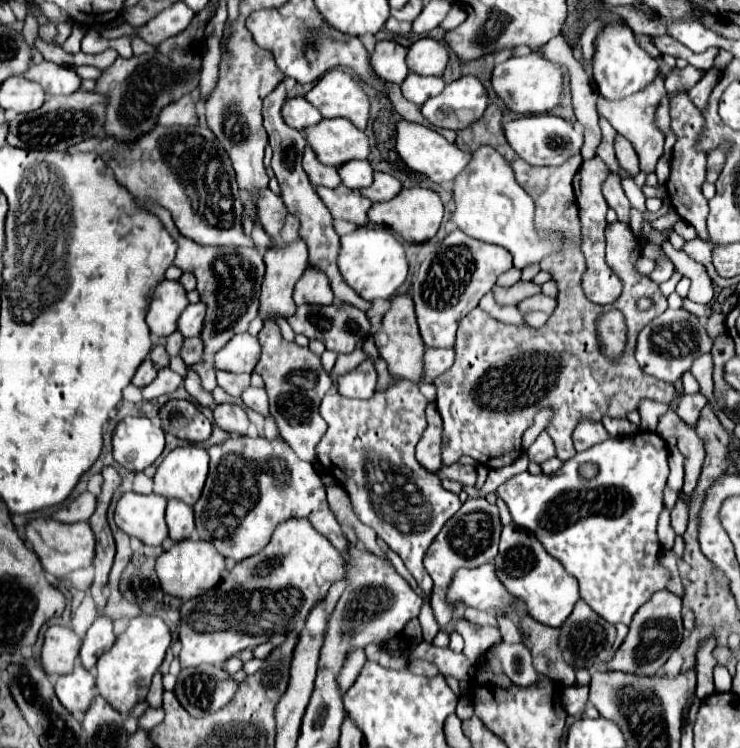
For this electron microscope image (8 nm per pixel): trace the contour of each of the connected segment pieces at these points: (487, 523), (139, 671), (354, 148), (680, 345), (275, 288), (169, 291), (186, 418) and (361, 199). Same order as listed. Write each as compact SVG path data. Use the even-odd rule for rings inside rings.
M476 498L476 500L466 500L462 508L442 526L442 532L434 538L430 544L426 556L424 556L424 568L434 580L434 590L432 590L432 610L436 616L436 622L440 626L450 624L452 620L452 608L454 604L446 600L446 592L452 584L454 574L460 568L476 568L486 562L494 562L498 554L498 542L500 542L500 532L502 532L502 522L496 504L490 504L486 498Z
M138 616L130 620L130 626L116 638L114 646L98 658L96 664L96 686L126 716L136 702L142 702L148 694L150 680L158 666L162 664L166 650L170 646L170 632L162 618L158 616Z
M332 118L332 120L322 120L318 126L312 126L306 130L308 134L308 144L316 152L318 160L326 166L342 166L348 160L364 160L370 154L370 142L368 136L358 130L350 120L346 118Z
M684 308L680 310L666 310L662 316L654 318L638 336L638 344L636 344L636 360L640 364L640 368L658 378L664 380L668 384L674 384L690 366L692 362L710 352L712 348L712 340L706 334L704 328L704 320L692 316L690 312L686 312Z
M302 238L294 240L288 246L284 246L282 242L274 242L274 246L266 250L264 262L266 262L266 276L264 276L264 284L262 284L262 296L260 296L262 298L260 316L264 320L274 320L274 314L288 318L296 310L296 304L292 300L292 290L294 290L298 276L302 276L302 272L308 266L308 246Z
M162 280L152 294L150 310L146 316L150 332L156 336L170 336L176 330L176 320L186 304L186 290L180 286L180 282Z
M168 400L160 408L160 420L164 432L188 442L208 440L212 432L210 420L188 400Z
M342 184L338 188L318 186L316 192L322 198L322 202L326 204L326 208L330 210L332 218L342 218L342 220L354 222L356 226L366 226L370 222L366 212L372 206L372 202L366 196L362 196L360 192L350 190Z

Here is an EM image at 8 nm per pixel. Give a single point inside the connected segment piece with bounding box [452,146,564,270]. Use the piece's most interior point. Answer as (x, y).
(490, 206)

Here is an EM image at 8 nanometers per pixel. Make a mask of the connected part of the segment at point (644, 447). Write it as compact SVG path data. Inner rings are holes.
M638 432L638 434L628 436L628 438L608 438L608 440L596 444L596 446L584 450L584 452L578 452L574 458L566 460L564 466L562 466L558 472L554 472L554 474L550 474L550 476L548 476L548 474L532 476L530 472L516 474L516 476L512 476L508 482L504 482L504 484L498 488L498 496L508 504L514 524L518 524L518 526L522 526L522 528L534 532L536 538L538 538L538 540L544 544L544 548L548 550L548 554L556 556L556 558L562 562L562 566L578 580L582 600L584 600L598 616L602 616L604 620L608 620L608 622L612 622L612 624L616 624L616 622L630 624L634 612L636 612L656 590L662 590L662 588L668 584L668 580L670 580L668 572L658 564L660 542L658 542L658 538L656 538L658 516L660 516L660 512L664 510L664 492L662 492L662 490L664 490L664 486L666 486L666 478L668 478L668 446L666 446L666 442L664 442L658 434L654 434L654 432ZM582 462L596 462L596 464L600 466L600 474L598 474L594 480L582 480L582 478L578 476L578 466L580 466Z

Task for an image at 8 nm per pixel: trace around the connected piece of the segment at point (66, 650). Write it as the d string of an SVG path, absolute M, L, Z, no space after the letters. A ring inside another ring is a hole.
M50 626L44 636L40 660L46 672L50 672L50 676L72 672L82 646L78 634L68 626Z

